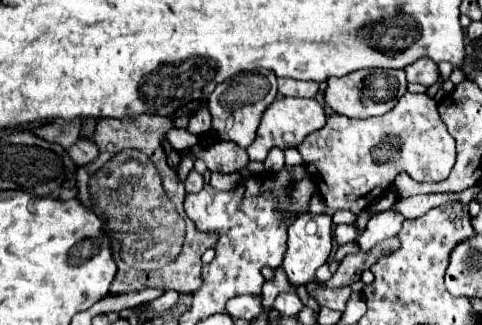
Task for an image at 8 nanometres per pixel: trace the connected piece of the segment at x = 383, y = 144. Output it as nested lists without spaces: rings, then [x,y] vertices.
[[[411,92],[401,96],[397,106],[381,118],[357,120],[341,114],[331,114],[327,118],[327,124],[321,130],[311,132],[297,146],[297,150],[301,152],[305,170],[311,174],[313,182],[317,184],[317,190],[325,200],[325,204],[333,210],[351,210],[353,214],[359,214],[361,210],[371,206],[401,172],[407,172],[417,182],[441,182],[449,176],[455,164],[455,140],[447,132],[447,126],[441,122],[441,116],[437,112],[437,102],[427,94],[411,94]]]

